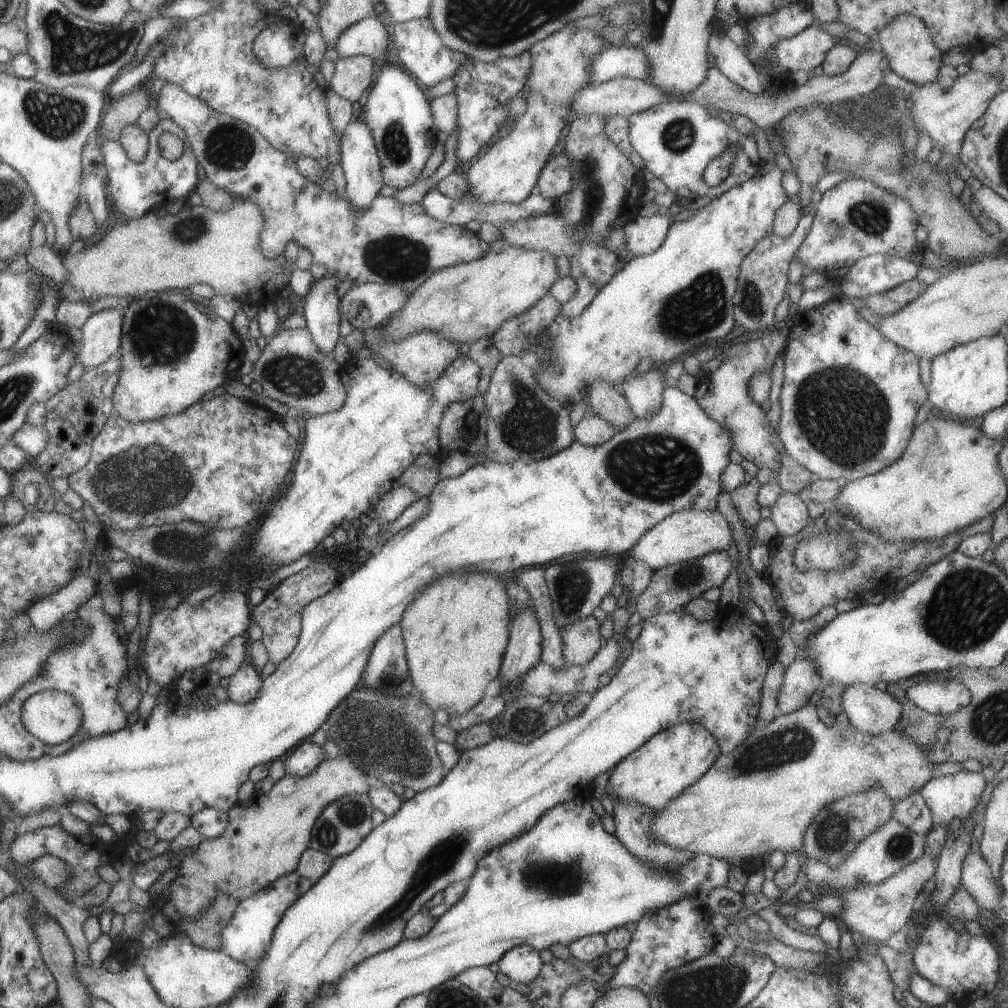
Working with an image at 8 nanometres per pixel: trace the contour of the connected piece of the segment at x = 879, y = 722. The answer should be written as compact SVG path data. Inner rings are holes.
M863 683L844 686L842 708L851 726L870 736L894 730L902 717L902 704L894 696Z

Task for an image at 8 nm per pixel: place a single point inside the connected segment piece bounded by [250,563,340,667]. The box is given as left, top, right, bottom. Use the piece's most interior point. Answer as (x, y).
(278, 616)

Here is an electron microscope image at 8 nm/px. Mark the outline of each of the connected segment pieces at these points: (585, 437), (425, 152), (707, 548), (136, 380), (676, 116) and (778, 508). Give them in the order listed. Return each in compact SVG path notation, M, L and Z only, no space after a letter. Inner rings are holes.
M591 410L573 430L575 441L584 446L601 446L617 434L616 428L612 424L608 424L602 416L598 416Z
M385 63L366 104L357 108L356 114L362 122L366 122L374 136L384 185L399 191L414 185L434 152L438 134L431 105L414 78L400 65Z
M688 510L673 513L666 516L665 520L658 522L648 532L640 536L640 540L632 546L631 559L629 564L639 562L646 564L650 570L658 571L660 568L694 558L700 558L710 552L726 550L732 546L732 528L728 520L719 512L702 512L698 510Z
M183 290L178 291L165 291L158 292L153 295L145 295L133 302L130 302L126 312L123 315L123 330L122 330L122 345L120 348L120 364L122 364L122 372L120 372L119 382L114 390L114 409L115 413L123 418L126 418L128 422L144 422L144 420L156 420L156 418L162 418L162 416L169 416L184 412L186 408L189 408L192 404L199 402L209 391L221 390L221 385L230 380L239 379L241 372L247 365L246 357L244 356L245 347L243 342L239 338L239 335L234 330L231 324L228 324L226 320L213 315L211 312L207 312L205 309L196 305L190 298L187 298L187 292Z
M682 100L652 106L648 110L630 116L628 124L630 124L630 144L644 160L644 171L648 176L662 181L679 199L687 198L693 200L706 197L716 199L716 196L722 195L722 192L726 190L726 186L720 184L716 188L711 188L704 181L703 175L708 164L710 164L710 160L720 156L726 148L729 148L734 143L740 146L738 156L736 156L736 182L742 182L742 180L746 182L746 180L752 179L752 176L756 176L764 164L759 157L757 142L753 135L742 134L742 132L739 132L736 128L724 122L724 120L709 114L708 110L702 104L698 104L698 102Z
M782 492L770 511L772 512L770 521L774 522L779 536L798 534L806 528L811 518L806 503L798 493Z

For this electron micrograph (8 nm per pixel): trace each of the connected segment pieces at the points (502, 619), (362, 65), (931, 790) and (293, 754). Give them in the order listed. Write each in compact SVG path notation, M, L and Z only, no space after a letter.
M466 572L460 576L446 576L438 582L426 584L420 596L404 610L402 628L405 652L411 680L422 700L432 711L444 708L449 715L466 714L484 695L488 684L500 674L504 654L509 644L511 622L510 600L503 577L488 572Z
M362 55L342 56L334 63L334 76L328 83L328 90L357 105L357 101L372 84L374 74L372 58Z
M961 770L958 774L928 780L918 793L932 812L934 826L950 826L952 820L966 820L982 798L987 782L982 772Z
M304 742L290 751L282 761L288 776L309 776L318 767L318 764L327 758L323 747L313 742Z

